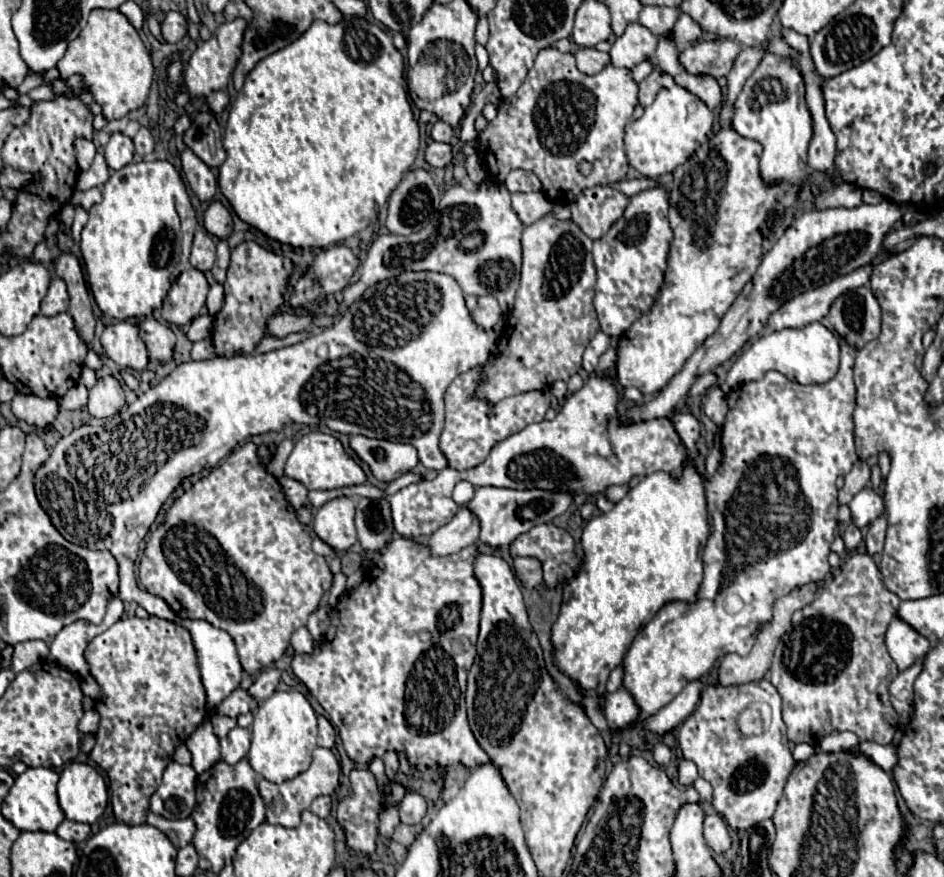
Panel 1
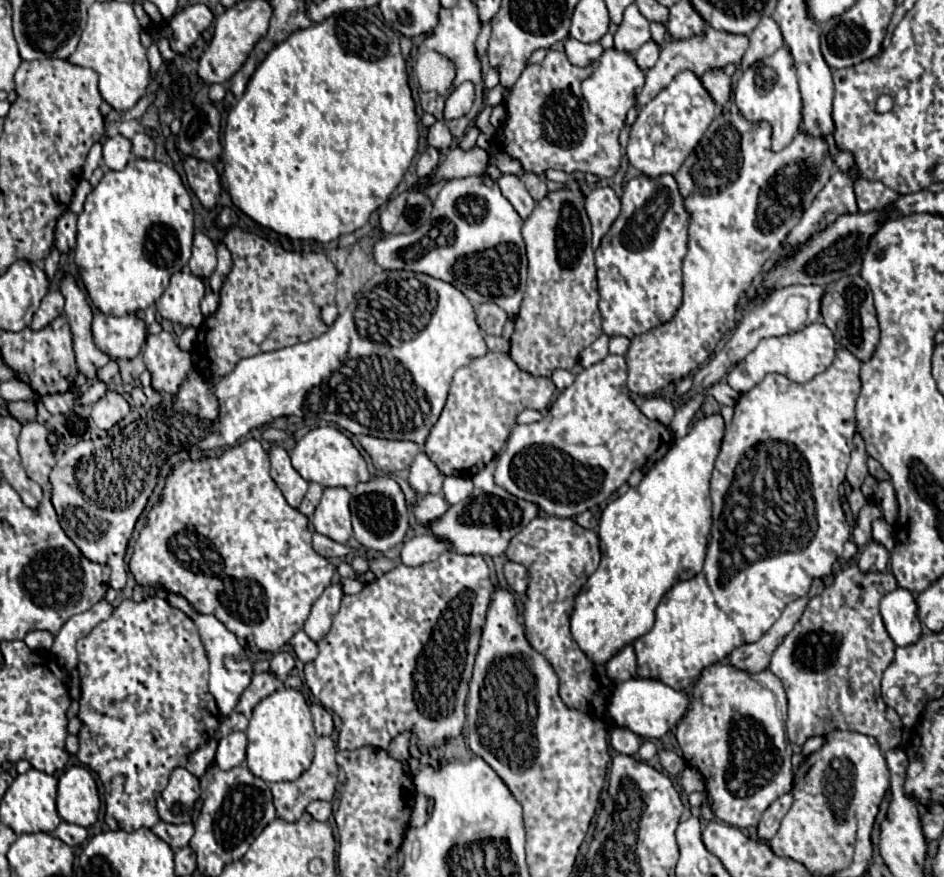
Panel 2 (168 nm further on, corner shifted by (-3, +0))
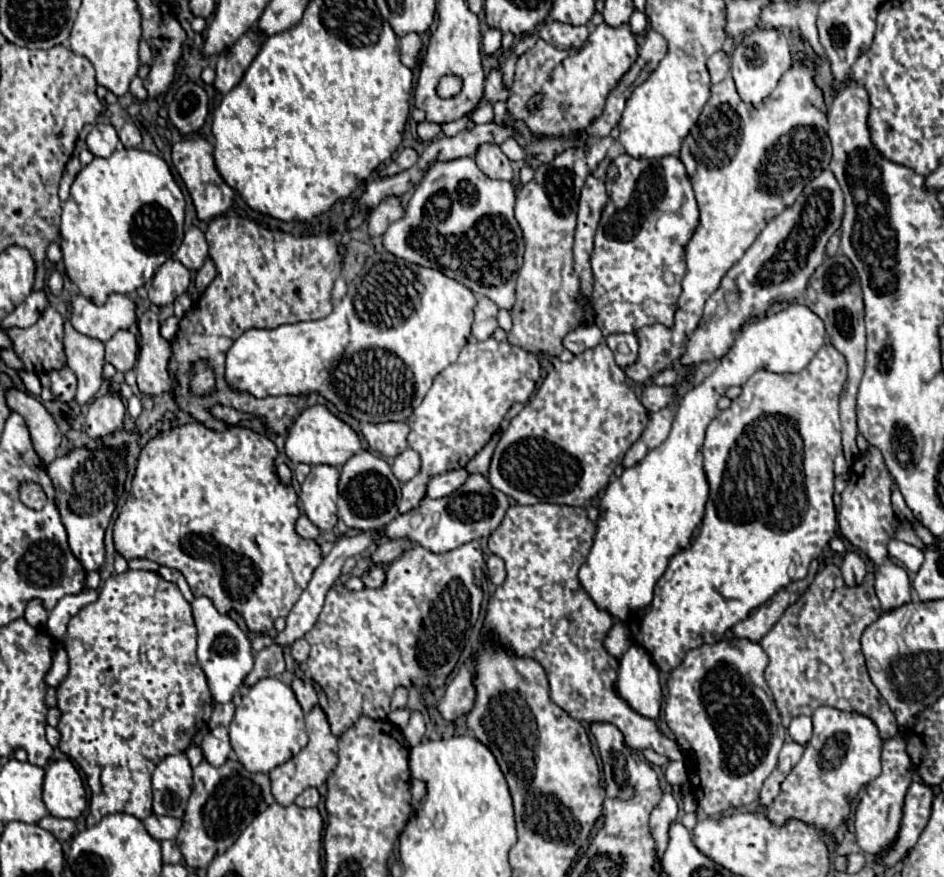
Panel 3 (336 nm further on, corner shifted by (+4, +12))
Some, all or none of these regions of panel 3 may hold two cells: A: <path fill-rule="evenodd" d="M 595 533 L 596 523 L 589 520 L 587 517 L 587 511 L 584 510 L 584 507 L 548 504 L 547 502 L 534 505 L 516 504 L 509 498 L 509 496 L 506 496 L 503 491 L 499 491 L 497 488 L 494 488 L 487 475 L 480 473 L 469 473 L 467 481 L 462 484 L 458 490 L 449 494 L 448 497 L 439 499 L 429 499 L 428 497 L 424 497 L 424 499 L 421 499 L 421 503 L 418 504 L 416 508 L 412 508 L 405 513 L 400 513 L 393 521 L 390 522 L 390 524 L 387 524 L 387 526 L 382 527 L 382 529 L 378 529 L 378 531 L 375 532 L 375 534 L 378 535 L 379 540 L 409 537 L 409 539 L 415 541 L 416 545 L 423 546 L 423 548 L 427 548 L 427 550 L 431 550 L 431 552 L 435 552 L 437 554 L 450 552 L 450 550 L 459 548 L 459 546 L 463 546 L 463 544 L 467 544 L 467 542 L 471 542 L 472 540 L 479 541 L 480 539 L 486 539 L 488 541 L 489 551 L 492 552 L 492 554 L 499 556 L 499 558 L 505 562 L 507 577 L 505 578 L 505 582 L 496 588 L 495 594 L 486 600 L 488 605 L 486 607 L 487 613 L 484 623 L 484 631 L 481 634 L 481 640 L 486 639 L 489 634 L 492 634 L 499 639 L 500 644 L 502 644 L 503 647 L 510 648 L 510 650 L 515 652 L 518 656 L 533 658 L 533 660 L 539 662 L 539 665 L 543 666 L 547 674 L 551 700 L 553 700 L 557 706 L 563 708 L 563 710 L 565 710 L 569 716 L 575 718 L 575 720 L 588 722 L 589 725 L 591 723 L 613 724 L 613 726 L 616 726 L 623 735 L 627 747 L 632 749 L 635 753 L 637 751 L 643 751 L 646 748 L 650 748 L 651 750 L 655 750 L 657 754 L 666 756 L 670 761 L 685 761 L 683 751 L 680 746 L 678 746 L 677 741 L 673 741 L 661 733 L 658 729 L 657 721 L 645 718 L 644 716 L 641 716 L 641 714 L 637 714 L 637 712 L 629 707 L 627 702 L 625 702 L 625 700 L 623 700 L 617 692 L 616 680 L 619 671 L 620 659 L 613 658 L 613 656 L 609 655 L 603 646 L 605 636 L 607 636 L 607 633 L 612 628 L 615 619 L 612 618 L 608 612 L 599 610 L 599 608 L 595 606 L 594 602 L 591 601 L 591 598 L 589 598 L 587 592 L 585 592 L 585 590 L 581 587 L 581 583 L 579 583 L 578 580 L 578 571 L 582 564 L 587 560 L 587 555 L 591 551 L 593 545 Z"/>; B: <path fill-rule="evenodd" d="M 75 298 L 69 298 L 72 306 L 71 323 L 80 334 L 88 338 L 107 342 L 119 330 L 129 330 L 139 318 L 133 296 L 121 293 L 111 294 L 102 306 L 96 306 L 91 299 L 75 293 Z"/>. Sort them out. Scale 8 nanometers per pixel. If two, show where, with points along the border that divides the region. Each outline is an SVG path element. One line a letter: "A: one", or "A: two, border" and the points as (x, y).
A: two, border (513, 502), (504, 513), (498, 528), (487, 539)
B: one

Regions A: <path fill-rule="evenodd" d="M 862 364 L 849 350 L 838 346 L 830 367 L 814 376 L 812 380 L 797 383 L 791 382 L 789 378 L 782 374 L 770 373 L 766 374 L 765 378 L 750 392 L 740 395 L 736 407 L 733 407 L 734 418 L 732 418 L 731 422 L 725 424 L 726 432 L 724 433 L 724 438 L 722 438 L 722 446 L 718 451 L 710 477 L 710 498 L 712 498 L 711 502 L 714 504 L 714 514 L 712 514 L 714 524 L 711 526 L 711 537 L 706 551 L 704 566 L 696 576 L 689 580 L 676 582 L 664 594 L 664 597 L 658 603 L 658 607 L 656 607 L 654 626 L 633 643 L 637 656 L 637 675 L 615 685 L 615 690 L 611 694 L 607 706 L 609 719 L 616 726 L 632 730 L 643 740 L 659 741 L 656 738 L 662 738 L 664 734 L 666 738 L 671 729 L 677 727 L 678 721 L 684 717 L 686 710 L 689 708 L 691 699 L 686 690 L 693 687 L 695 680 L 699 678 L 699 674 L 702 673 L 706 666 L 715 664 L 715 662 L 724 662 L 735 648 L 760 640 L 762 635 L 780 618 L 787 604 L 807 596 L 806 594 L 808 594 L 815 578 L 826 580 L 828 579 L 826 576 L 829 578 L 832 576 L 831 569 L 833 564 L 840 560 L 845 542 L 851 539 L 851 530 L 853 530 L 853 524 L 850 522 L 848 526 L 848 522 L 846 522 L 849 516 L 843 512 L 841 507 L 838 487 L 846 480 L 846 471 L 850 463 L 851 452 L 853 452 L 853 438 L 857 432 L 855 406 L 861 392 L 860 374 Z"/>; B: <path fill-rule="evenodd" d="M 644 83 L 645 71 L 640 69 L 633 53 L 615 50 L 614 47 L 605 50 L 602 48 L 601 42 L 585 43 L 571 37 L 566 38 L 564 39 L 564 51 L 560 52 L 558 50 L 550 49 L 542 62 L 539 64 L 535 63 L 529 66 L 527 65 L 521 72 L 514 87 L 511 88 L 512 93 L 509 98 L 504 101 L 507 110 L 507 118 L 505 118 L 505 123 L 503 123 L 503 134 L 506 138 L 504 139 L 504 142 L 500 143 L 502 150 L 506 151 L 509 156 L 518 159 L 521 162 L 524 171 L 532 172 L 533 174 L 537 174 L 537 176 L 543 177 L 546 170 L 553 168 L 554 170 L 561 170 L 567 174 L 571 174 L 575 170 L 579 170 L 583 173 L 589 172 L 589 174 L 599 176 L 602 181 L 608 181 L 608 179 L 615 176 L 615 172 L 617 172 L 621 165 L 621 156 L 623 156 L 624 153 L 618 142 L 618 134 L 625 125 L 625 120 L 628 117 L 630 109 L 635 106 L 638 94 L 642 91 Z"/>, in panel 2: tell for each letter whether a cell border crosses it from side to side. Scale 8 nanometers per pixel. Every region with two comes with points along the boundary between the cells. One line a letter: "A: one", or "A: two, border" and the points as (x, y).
A: two, border (637, 675), (659, 679), (672, 688), (682, 689), (685, 692)
B: two, border (604, 49), (594, 61), (585, 66), (574, 65), (565, 56), (564, 51)

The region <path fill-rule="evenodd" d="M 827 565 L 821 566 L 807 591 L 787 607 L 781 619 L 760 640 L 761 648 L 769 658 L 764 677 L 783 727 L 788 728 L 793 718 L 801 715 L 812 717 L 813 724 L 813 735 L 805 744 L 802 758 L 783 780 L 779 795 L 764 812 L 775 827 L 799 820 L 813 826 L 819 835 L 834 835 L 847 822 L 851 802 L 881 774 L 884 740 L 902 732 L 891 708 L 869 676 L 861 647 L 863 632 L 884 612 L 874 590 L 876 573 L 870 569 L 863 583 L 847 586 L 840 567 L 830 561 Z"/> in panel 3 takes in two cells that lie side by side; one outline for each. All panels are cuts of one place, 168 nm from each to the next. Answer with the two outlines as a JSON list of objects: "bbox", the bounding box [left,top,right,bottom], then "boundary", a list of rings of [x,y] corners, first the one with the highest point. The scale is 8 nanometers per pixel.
[{"bbox":[760,561,902,740],"boundary":[[[830,561],[827,565],[821,566],[807,591],[787,607],[781,619],[760,640],[769,658],[765,680],[784,728],[796,716],[812,717],[821,706],[829,706],[844,713],[867,716],[877,726],[880,738],[889,740],[902,731],[869,676],[861,647],[863,632],[884,612],[874,590],[876,573],[870,569],[863,583],[847,586],[840,567]]]},{"bbox":[764,706,884,835],"boundary":[[[829,706],[815,710],[812,724],[813,735],[805,744],[802,758],[783,780],[779,795],[764,812],[775,827],[799,820],[813,826],[819,835],[834,835],[847,822],[851,802],[881,774],[884,741],[867,716],[844,713]]]}]

